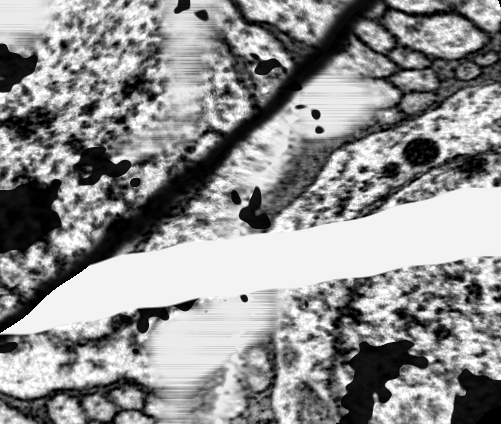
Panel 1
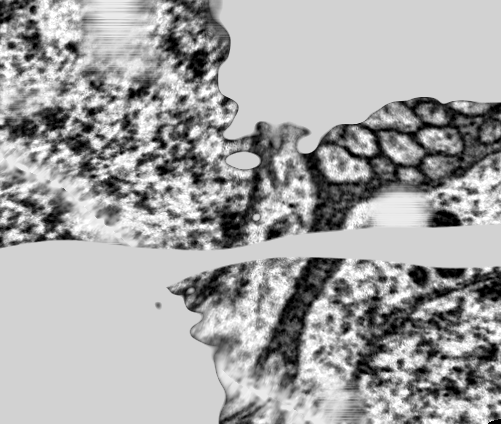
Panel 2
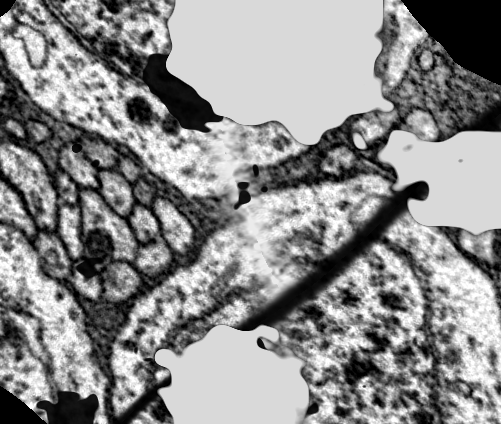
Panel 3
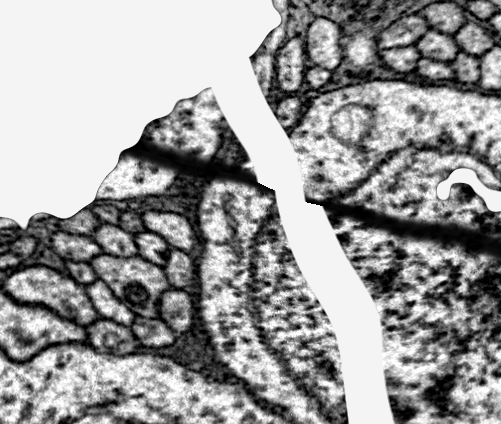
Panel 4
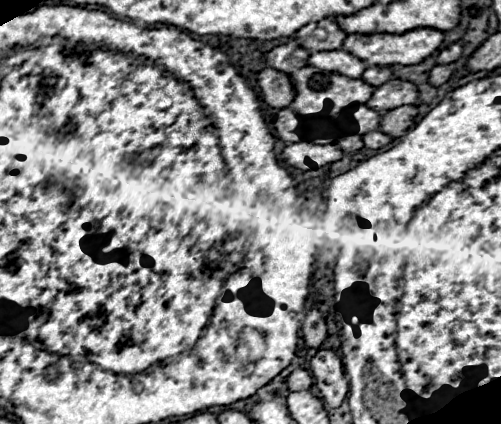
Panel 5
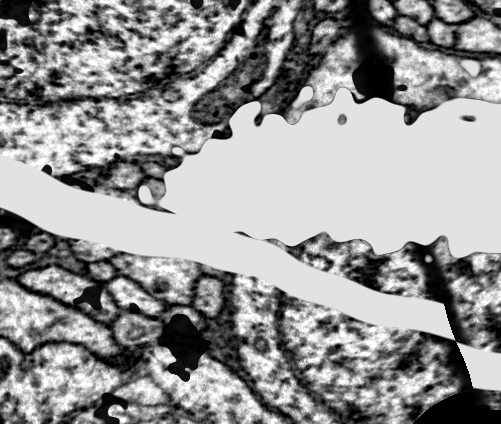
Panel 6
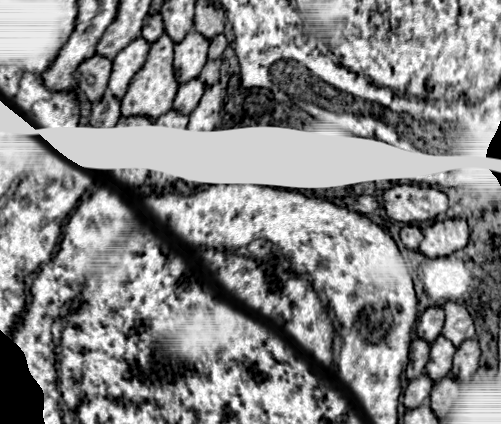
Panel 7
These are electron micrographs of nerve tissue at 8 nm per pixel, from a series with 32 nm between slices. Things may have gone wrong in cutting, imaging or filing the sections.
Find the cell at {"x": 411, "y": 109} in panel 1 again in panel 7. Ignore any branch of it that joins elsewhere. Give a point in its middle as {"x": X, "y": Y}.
{"x": 208, "y": 22}

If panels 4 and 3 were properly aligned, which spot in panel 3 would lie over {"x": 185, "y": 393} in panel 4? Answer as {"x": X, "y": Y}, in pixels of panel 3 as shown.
{"x": 70, "y": 348}

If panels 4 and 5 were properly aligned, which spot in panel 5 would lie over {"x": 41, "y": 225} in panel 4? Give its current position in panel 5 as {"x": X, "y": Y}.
{"x": 435, "y": 100}

